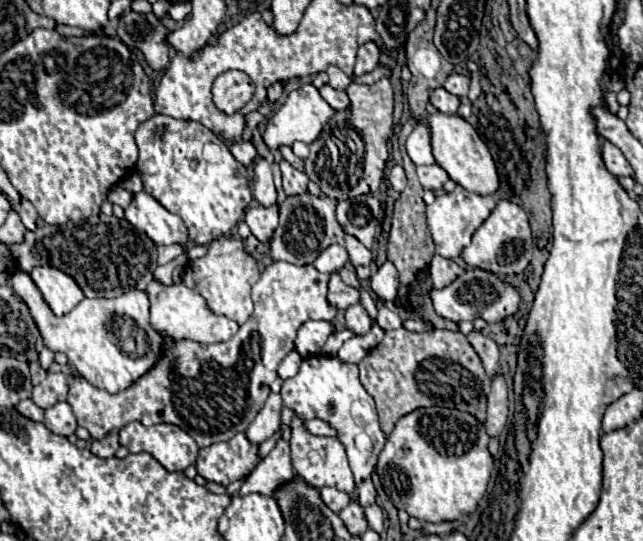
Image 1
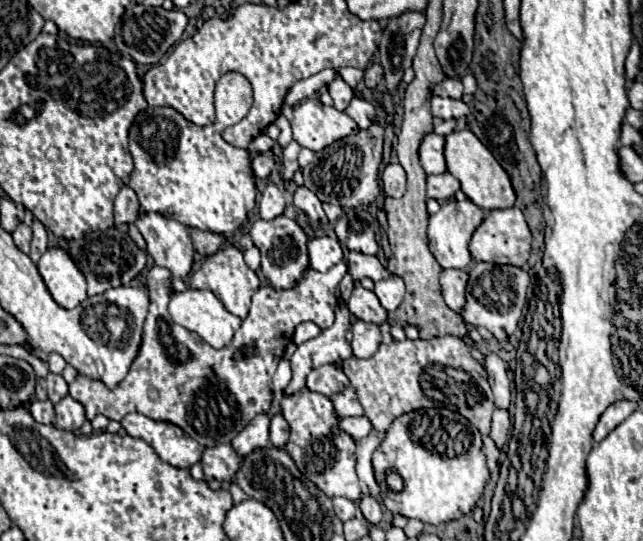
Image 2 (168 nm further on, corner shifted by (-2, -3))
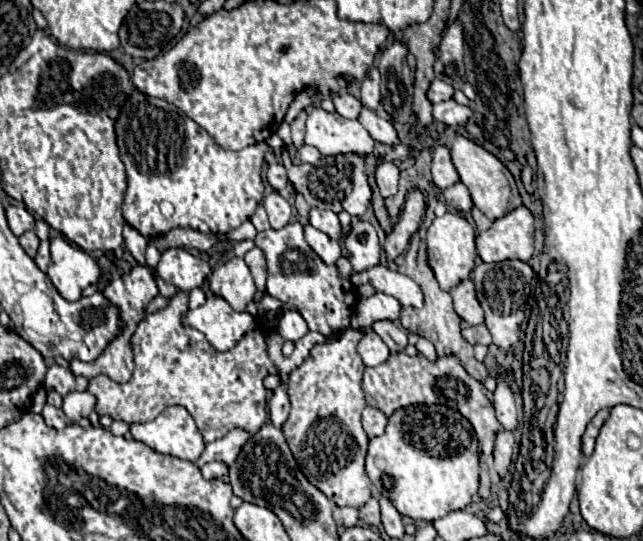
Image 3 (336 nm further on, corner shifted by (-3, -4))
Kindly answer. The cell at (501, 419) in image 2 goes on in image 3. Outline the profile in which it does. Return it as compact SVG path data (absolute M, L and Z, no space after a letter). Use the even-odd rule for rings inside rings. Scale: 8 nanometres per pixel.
M499 430L497 440L495 440L495 470L501 478L507 476L509 466L513 463L513 446L515 446L515 439L511 432L507 430Z

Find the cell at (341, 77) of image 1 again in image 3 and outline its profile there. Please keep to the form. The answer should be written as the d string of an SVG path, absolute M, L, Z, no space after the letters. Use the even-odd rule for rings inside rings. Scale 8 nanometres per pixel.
M339 92L333 96L333 104L335 104L335 110L343 116L343 118L349 118L349 120L357 120L359 118L359 112L361 112L361 102L349 94L349 92Z

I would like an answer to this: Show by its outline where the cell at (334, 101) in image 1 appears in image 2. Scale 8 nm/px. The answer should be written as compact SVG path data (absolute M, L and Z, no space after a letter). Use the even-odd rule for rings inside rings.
M354 97L352 101L350 101L350 105L344 109L344 113L348 115L348 117L352 117L356 123L358 123L358 127L360 129L366 129L370 123L372 123L372 119L374 119L374 105L372 103L368 103L368 101L364 101L364 99L358 99L358 97Z

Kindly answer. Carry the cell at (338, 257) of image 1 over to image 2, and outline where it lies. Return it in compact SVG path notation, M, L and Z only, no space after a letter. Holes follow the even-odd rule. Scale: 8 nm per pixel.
M320 235L308 239L308 255L310 255L310 267L324 273L336 263L344 259L340 241L334 235Z

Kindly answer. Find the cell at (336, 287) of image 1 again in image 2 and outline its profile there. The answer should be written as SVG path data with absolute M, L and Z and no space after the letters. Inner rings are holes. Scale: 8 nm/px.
M360 283L354 287L350 299L348 299L348 309L354 317L362 319L362 321L368 321L368 323L376 323L380 325L382 321L388 319L388 313L384 311L384 307L380 305L380 301L376 299L374 291L368 291L364 289Z

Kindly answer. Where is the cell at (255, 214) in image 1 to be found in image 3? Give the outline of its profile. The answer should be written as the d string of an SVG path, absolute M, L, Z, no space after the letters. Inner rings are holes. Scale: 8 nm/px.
M291 222L281 230L259 232L255 244L265 252L269 278L267 292L285 304L285 310L297 310L309 330L317 330L323 336L329 336L337 330L345 330L351 324L353 308L357 306L357 292L351 286L349 278L341 278L335 264L327 266L305 242L303 226Z

